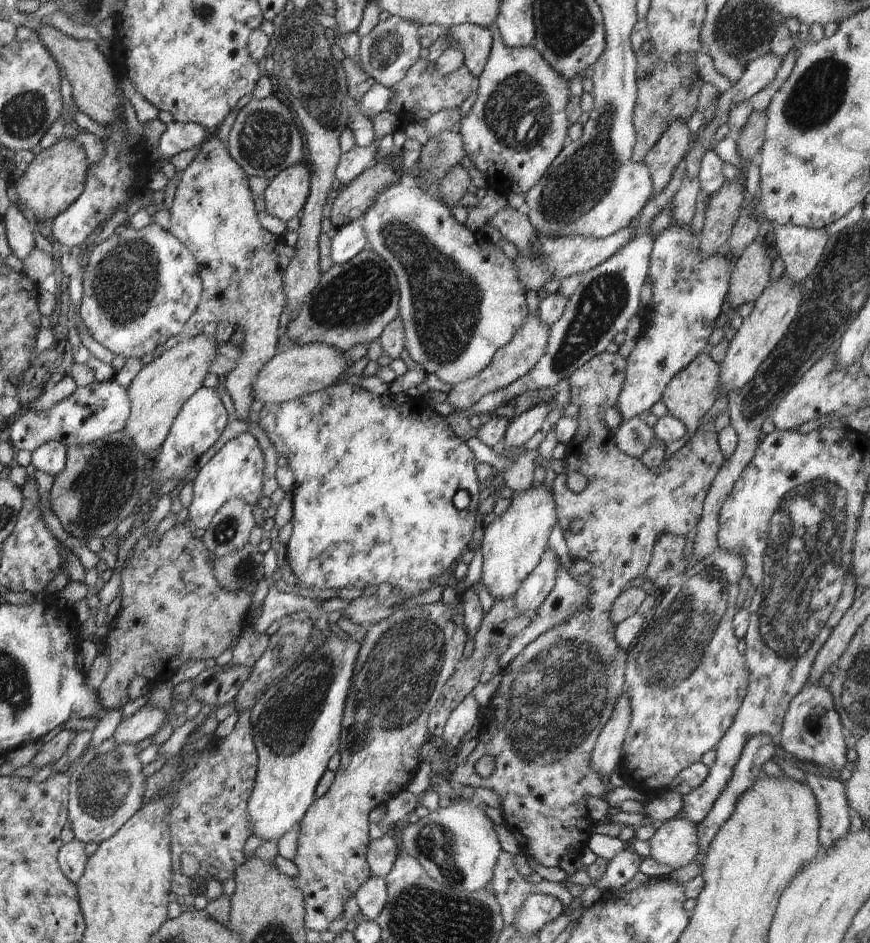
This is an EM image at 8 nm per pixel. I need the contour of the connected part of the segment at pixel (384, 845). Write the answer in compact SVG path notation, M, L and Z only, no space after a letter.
M387 834L370 840L367 849L367 864L371 875L378 877L388 877L390 870L394 867L394 862L398 858L399 850L394 839Z

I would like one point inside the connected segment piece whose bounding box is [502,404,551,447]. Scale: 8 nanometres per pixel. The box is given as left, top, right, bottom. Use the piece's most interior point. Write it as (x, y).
(520, 430)

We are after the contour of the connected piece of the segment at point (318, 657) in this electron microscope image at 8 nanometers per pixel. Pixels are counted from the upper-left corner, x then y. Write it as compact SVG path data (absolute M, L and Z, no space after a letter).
M336 630L332 636L328 634L328 640L320 644L318 650L314 650L310 656L301 658L297 663L286 672L286 676L280 676L280 678L273 679L270 682L269 689L265 694L257 700L254 707L251 709L251 724L253 731L253 744L257 751L258 756L258 767L256 779L254 780L254 787L252 795L247 803L248 816L250 816L250 826L252 826L252 834L261 837L264 841L278 842L280 838L289 832L295 824L300 823L302 818L308 812L312 802L317 798L315 796L315 789L317 788L318 782L322 779L322 776L326 773L328 762L336 752L339 752L339 736L341 735L341 723L342 723L342 712L344 712L344 702L346 702L346 694L350 689L350 680L352 680L352 674L354 674L354 664L356 664L356 656L358 656L358 650L360 650L360 644L354 642L349 637L346 640L338 638L336 636Z

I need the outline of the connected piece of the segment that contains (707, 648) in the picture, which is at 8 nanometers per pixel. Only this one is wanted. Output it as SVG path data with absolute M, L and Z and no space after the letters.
M724 549L691 564L683 572L682 584L668 590L652 620L642 627L627 652L625 684L631 704L631 723L617 771L629 787L648 794L651 799L667 792L669 784L685 768L718 746L747 693L751 674L745 656L736 649L738 639L733 628L738 580L743 575L744 560Z

